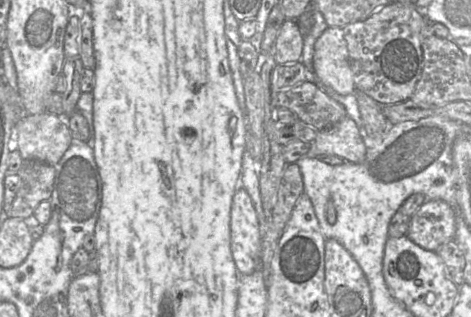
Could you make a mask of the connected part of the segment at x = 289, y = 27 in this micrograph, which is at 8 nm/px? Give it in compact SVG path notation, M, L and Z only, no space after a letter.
M286 19L275 42L277 64L292 64L301 61L304 37L297 20Z

